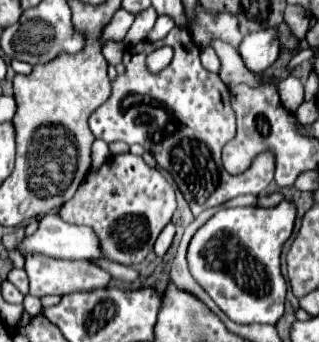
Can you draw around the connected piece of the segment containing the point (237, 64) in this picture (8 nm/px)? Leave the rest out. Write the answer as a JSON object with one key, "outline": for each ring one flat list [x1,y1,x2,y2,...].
{"outline":[[214,41,212,47,216,49,216,53,218,53,218,57,220,57,220,63,222,63,218,75,220,75,220,79,224,79,224,83,226,83,228,87,232,87,232,85,236,85,236,83,254,81,254,79,248,75,246,67,244,67,244,61,242,61,242,57,240,57,240,53,238,53,236,49,228,47,228,43,224,45,222,41]]}

